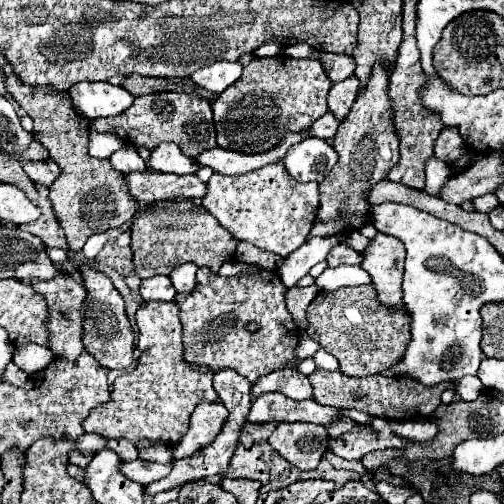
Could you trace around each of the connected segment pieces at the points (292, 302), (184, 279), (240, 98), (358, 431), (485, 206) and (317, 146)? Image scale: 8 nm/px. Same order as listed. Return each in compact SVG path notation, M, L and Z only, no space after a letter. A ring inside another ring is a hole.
M313 284L313 286L309 286L309 288L297 288L297 286L293 286L293 288L287 288L285 290L285 304L287 304L287 310L291 312L291 316L293 316L293 322L297 324L297 328L303 332L305 328L307 328L307 316L305 316L305 310L307 310L307 306L311 304L311 300L313 300L313 296L317 296L317 292L319 292L319 288Z
M183 264L183 266L179 266L169 276L171 282L173 282L173 286L175 286L175 290L177 292L189 292L189 290L193 290L193 286L195 286L195 272L197 272L195 264Z
M285 54L275 58L253 58L241 78L211 102L217 146L225 150L261 154L275 148L289 132L303 132L327 112L325 96L329 78L319 60L295 60Z
M371 418L367 424L355 424L349 432L331 442L331 452L345 460L361 460L373 450L405 448L407 440L391 430L387 418Z
M485 194L485 196L479 196L477 200L473 200L473 204L475 204L477 212L485 212L487 214L489 210L493 210L499 204L499 200L493 198L493 194Z
M303 138L299 144L293 144L285 158L283 166L289 176L297 182L321 182L337 162L337 152L327 140Z

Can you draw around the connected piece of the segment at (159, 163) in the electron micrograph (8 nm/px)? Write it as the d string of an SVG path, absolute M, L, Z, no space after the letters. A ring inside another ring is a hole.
M163 142L161 146L153 148L149 166L153 170L169 174L195 174L199 170L199 164L195 160L189 160L173 142Z

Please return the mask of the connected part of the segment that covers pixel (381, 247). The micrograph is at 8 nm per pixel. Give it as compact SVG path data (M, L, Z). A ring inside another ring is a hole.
M377 234L363 250L361 266L371 274L377 296L385 306L403 308L401 304L403 262L405 262L405 246L397 238L387 234Z

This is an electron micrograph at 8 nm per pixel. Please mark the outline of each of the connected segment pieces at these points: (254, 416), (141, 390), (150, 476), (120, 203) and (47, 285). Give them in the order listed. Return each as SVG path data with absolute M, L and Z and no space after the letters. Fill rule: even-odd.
M273 392L273 394L261 394L253 402L249 412L249 422L263 424L275 420L275 422L313 422L313 424L327 426L339 414L341 414L339 408L321 406L311 398L295 402L287 396Z
M143 302L135 318L139 326L139 364L133 372L115 380L111 400L107 404L95 406L83 420L83 428L87 434L127 438L133 444L147 438L175 446L185 436L189 428L189 416L197 402L219 400L211 382L213 372L209 368L195 370L191 364L181 362L181 324L175 302Z
M133 460L133 462L121 464L121 472L125 472L125 476L139 482L141 486L149 486L151 482L165 478L171 472L171 468L173 468L173 462L155 464L155 462L145 462L145 460Z
M15 74L5 76L5 86L13 100L17 100L19 106L33 118L33 136L37 136L37 140L47 148L51 160L61 169L61 176L49 188L49 200L61 228L67 234L69 248L79 252L89 236L131 222L137 214L139 202L129 194L125 176L115 172L109 160L97 160L87 154L89 124L73 110L69 92L59 92L53 86L27 86Z
M59 272L55 278L51 280L35 280L31 282L31 286L41 292L45 296L45 302L49 306L49 346L53 350L53 354L59 358L67 358L67 360L77 360L77 356L83 352L83 310L85 310L85 288L81 282L77 282L75 278L71 278L65 272Z

